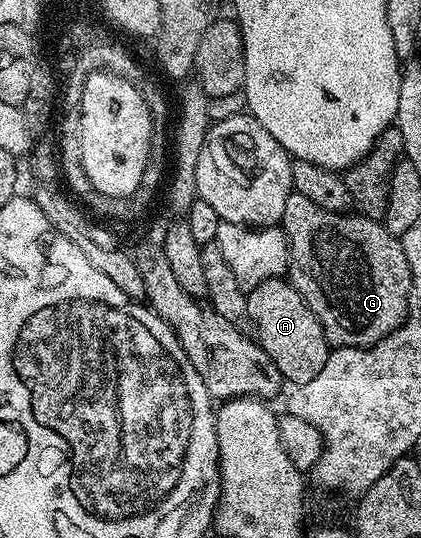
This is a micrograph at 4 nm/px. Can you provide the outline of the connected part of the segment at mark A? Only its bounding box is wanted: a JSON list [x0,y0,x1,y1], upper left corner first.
[246,277,332,387]

